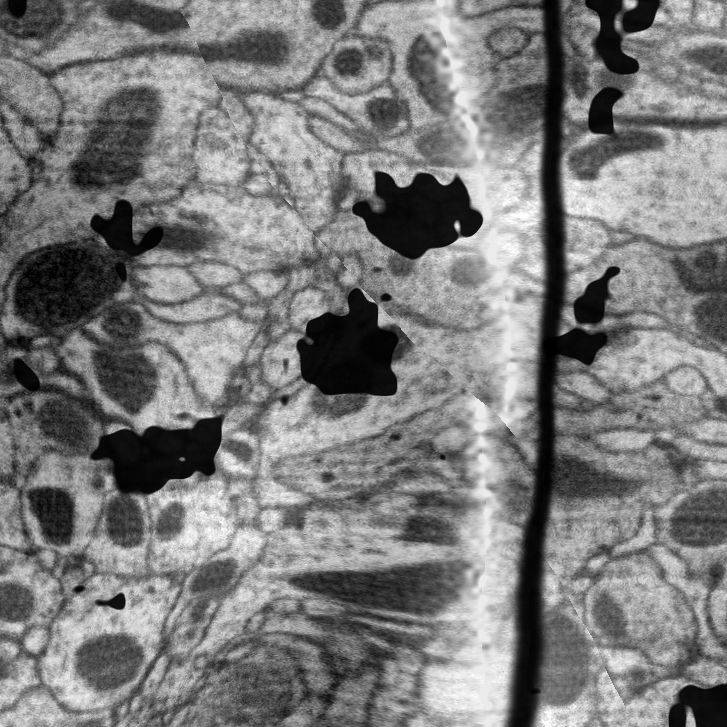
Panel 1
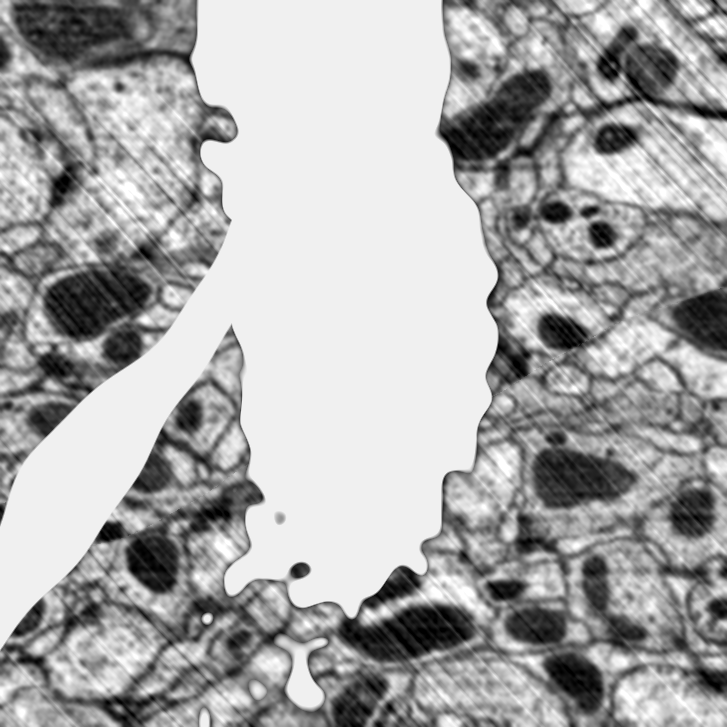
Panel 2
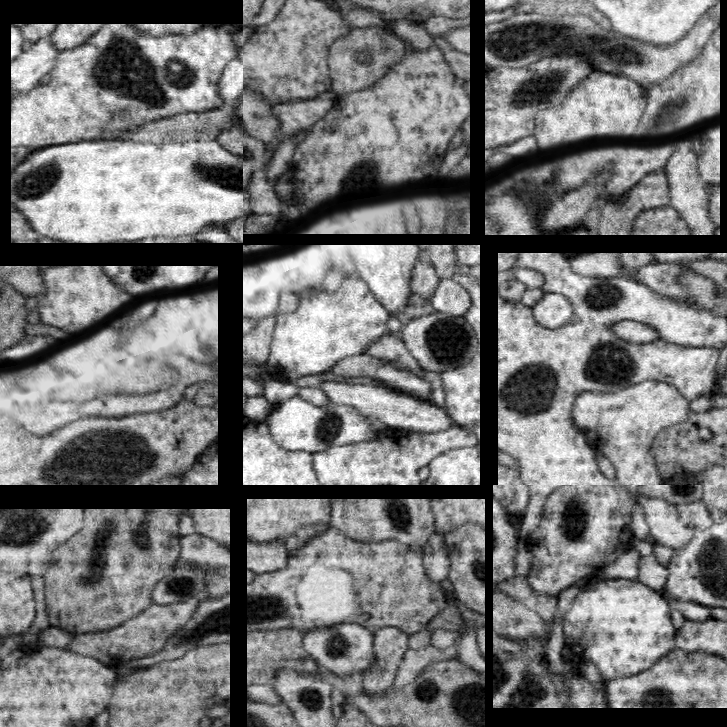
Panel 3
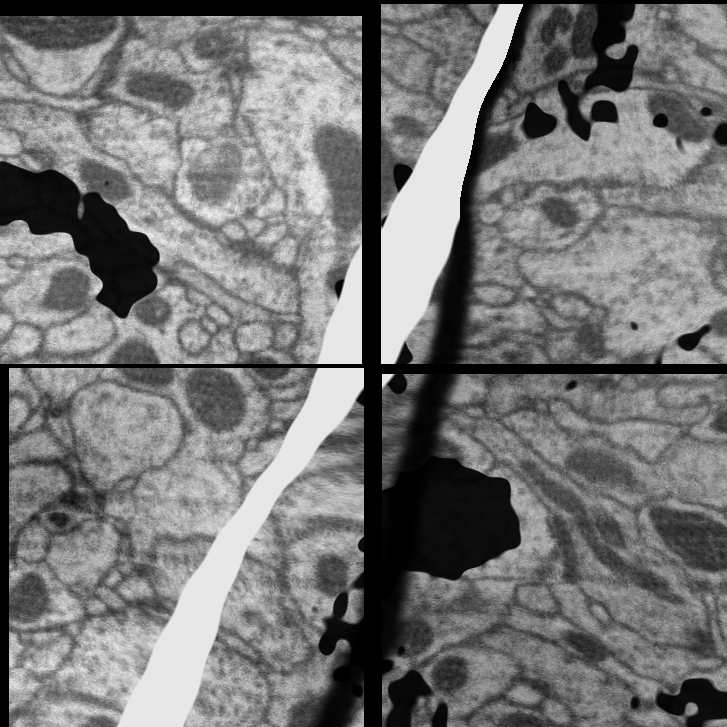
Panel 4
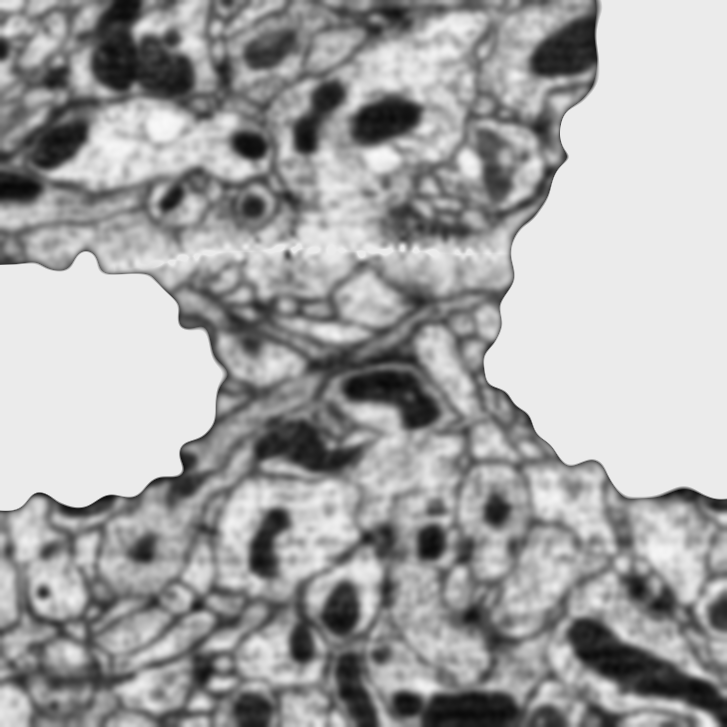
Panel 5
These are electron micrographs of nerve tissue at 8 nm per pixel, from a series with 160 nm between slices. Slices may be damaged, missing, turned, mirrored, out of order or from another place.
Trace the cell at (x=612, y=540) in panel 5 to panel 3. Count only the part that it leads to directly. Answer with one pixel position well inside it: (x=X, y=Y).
(x=525, y=401)

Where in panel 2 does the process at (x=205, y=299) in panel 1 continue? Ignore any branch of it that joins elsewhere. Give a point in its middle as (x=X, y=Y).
(x=155, y=317)

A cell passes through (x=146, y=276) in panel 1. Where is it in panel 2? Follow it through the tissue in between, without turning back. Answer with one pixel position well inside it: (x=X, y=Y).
(x=173, y=296)

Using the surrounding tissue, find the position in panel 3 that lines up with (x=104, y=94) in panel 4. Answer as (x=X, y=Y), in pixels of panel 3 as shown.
(x=615, y=62)

